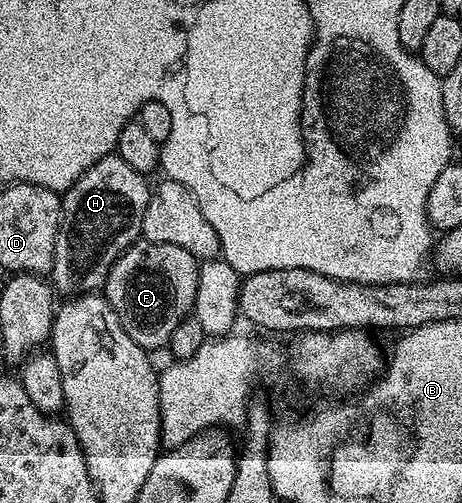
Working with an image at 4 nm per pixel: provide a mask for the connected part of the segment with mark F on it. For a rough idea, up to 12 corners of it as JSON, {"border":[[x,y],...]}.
{"border":[[139,239],[104,298],[147,349],[194,310],[198,260]]}

